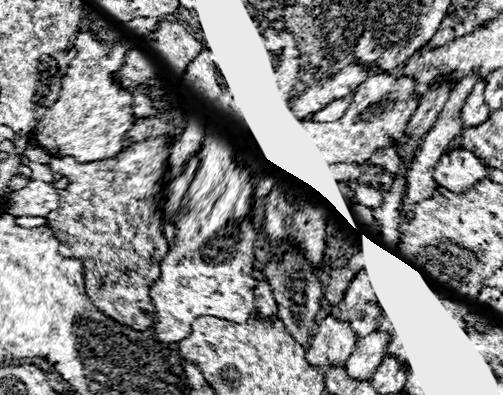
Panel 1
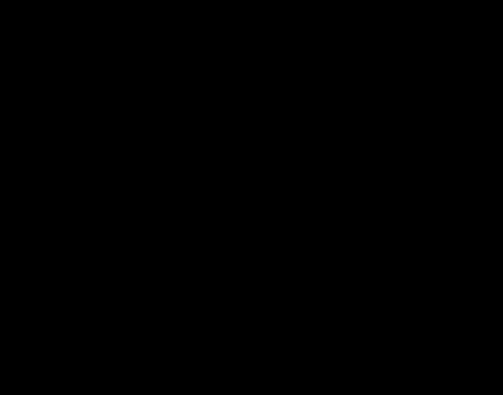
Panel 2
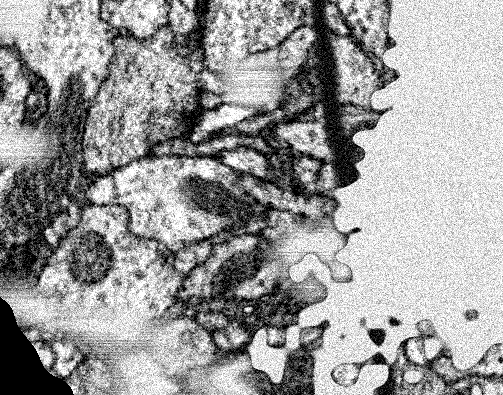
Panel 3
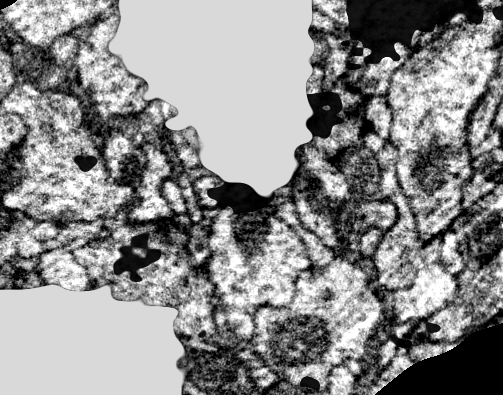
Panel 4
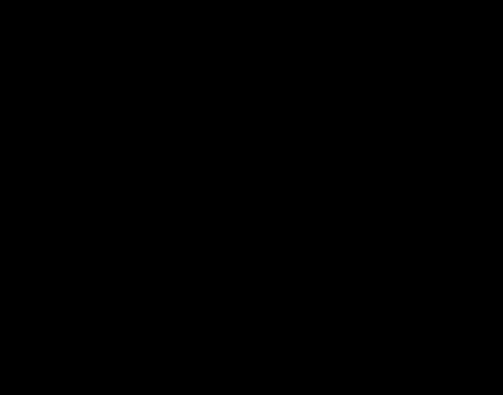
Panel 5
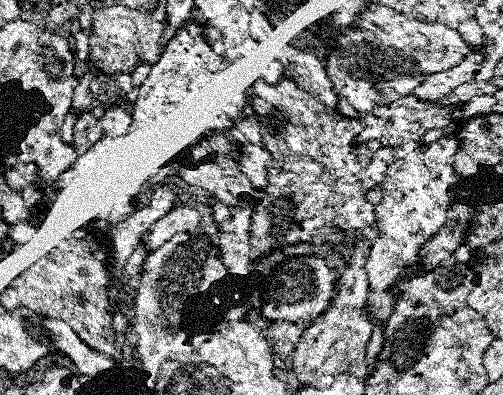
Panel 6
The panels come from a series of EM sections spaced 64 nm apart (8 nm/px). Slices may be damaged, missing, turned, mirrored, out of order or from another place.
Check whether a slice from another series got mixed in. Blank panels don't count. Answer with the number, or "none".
none

